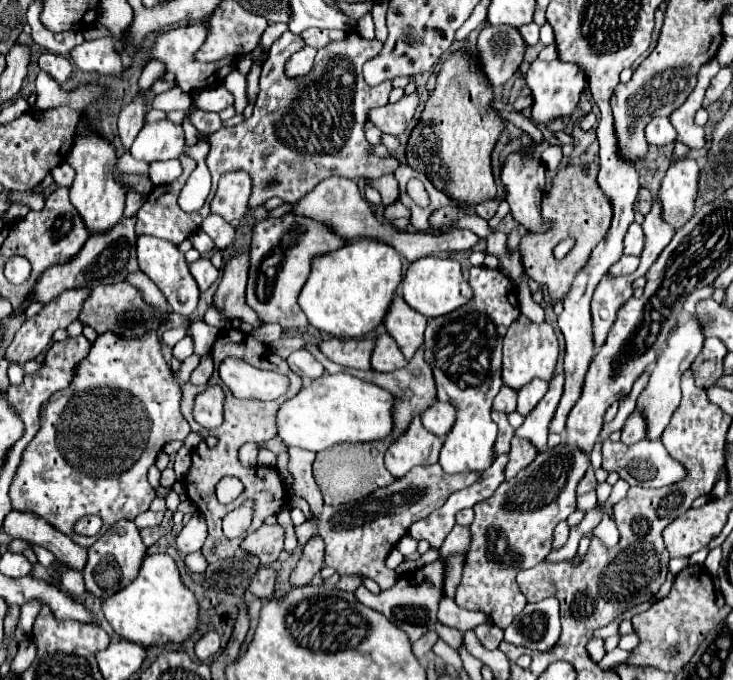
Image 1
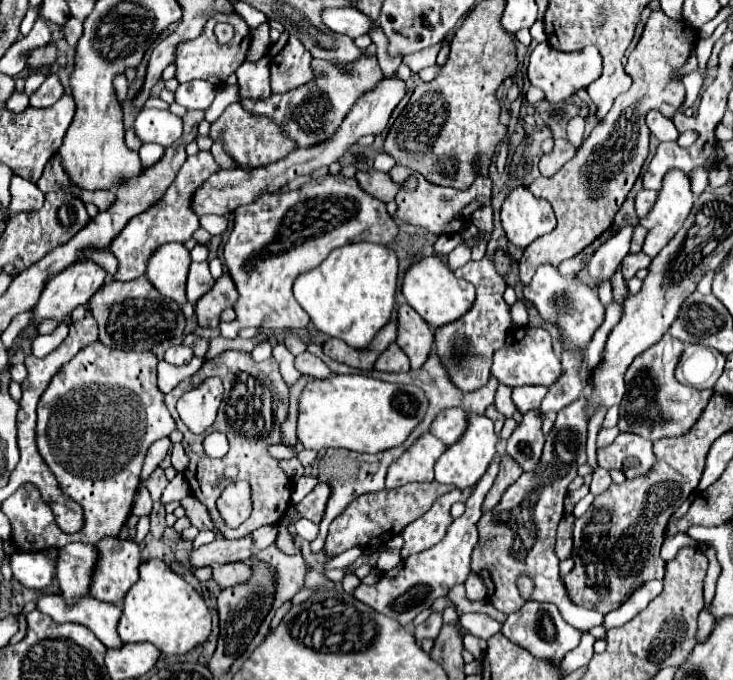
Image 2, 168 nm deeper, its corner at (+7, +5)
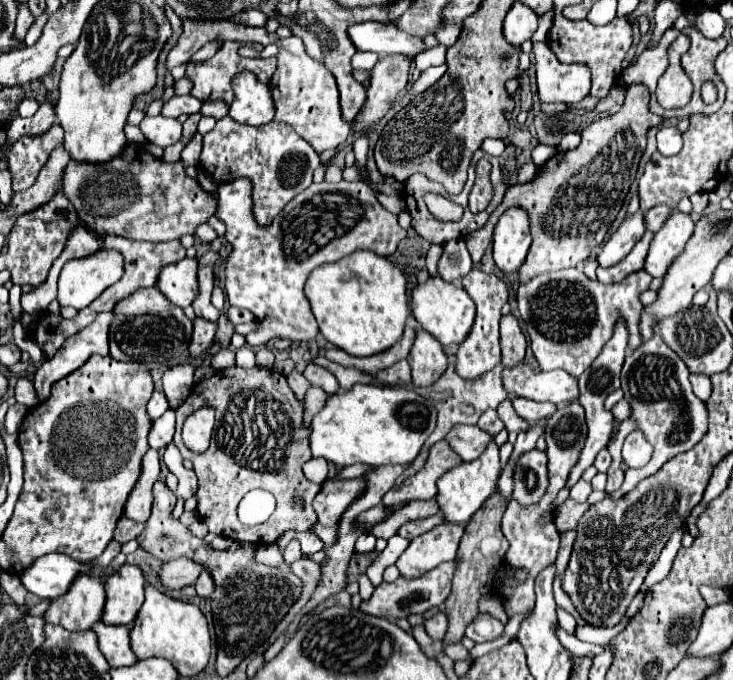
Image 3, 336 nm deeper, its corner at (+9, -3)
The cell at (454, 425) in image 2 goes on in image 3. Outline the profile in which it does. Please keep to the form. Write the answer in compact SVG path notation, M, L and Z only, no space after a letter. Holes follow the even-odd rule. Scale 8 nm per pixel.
M455 426L447 436L447 442L465 462L473 462L493 442L493 436L477 426Z

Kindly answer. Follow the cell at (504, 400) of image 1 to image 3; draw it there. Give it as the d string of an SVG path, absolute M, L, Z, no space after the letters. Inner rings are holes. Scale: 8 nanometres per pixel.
M509 400L503 402L503 404L497 408L497 414L499 414L499 418L503 420L503 424L505 424L505 428L507 428L511 442L515 442L515 438L517 438L519 432L525 432L525 430L529 428L529 422L525 422L521 416L517 416L517 412L513 410L513 406L511 406Z

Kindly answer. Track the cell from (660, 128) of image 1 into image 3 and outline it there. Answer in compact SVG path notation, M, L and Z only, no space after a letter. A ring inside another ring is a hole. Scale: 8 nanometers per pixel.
M665 124L659 128L657 132L657 146L659 152L663 156L675 156L681 152L683 148L683 140L681 140L681 132L675 124Z

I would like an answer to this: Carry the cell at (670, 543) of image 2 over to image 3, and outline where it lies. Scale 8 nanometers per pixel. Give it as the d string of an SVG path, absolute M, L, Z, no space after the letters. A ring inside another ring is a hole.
M685 528L677 530L677 532L673 534L673 538L667 542L667 546L663 548L659 560L653 564L653 568L649 570L649 574L647 574L647 578L645 578L645 584L643 584L645 590L651 588L653 584L661 582L661 580L669 574L671 564L673 564L673 560L675 560L675 556L677 556L677 550L681 548L681 534L683 534L683 532L685 532Z

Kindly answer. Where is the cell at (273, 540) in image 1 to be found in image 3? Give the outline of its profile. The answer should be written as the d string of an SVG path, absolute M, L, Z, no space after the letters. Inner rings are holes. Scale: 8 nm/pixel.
M179 558L179 560L171 560L165 562L157 574L161 586L165 586L167 590L181 590L185 586L191 586L195 582L195 578L203 572L203 568L195 562L191 562L189 558Z

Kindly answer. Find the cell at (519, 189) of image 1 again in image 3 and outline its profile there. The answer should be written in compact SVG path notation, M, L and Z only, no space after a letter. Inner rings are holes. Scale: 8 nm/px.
M517 208L507 210L499 218L493 234L493 260L497 268L503 274L517 272L525 262L529 246L531 246L531 234L527 212Z

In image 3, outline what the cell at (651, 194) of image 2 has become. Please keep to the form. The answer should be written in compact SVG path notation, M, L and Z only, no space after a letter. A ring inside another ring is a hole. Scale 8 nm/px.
M655 206L651 210L645 212L645 222L647 222L647 230L651 232L659 232L659 228L663 226L663 222L669 220L673 208L671 206Z

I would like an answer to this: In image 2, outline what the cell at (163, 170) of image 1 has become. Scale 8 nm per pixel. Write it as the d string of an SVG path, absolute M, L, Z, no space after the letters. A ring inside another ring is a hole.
M143 144L141 150L139 150L139 156L141 156L141 162L143 162L143 168L151 168L155 162L159 162L165 154L165 148L163 146L153 146L153 144Z

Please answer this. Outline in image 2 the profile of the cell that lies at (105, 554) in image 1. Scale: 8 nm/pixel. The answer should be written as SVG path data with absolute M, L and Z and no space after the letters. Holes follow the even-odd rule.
M105 538L95 544L97 560L91 578L91 596L105 602L121 602L125 590L137 582L141 548L129 538Z

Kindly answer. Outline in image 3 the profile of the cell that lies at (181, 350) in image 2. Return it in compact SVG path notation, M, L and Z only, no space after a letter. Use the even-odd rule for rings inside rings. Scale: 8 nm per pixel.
M185 364L185 366L173 366L169 372L163 374L163 392L173 410L177 410L177 406L181 406L181 402L191 394L193 372L195 366Z

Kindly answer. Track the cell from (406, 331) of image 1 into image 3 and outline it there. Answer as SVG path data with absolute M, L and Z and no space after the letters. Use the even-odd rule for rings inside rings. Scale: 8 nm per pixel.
M425 330L417 332L407 362L413 370L413 384L421 388L435 384L435 380L441 378L441 374L447 370L447 356L443 346Z

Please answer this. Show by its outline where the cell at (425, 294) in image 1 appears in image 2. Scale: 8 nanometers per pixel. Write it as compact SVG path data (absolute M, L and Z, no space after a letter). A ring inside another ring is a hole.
M429 256L411 264L403 276L401 292L407 304L433 328L461 318L461 314L465 314L475 300L475 288L471 286L471 282L457 278L447 268L447 262L441 260L439 256Z

